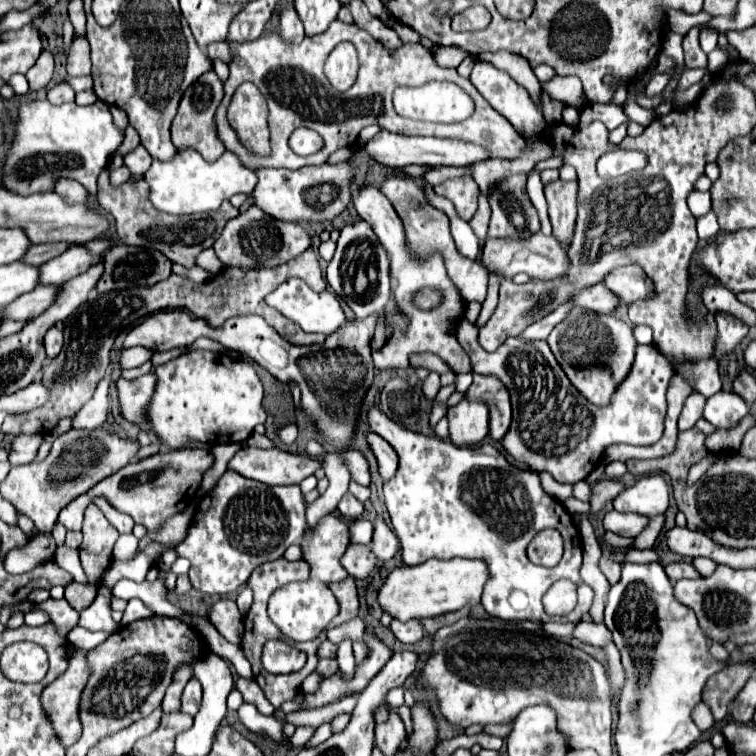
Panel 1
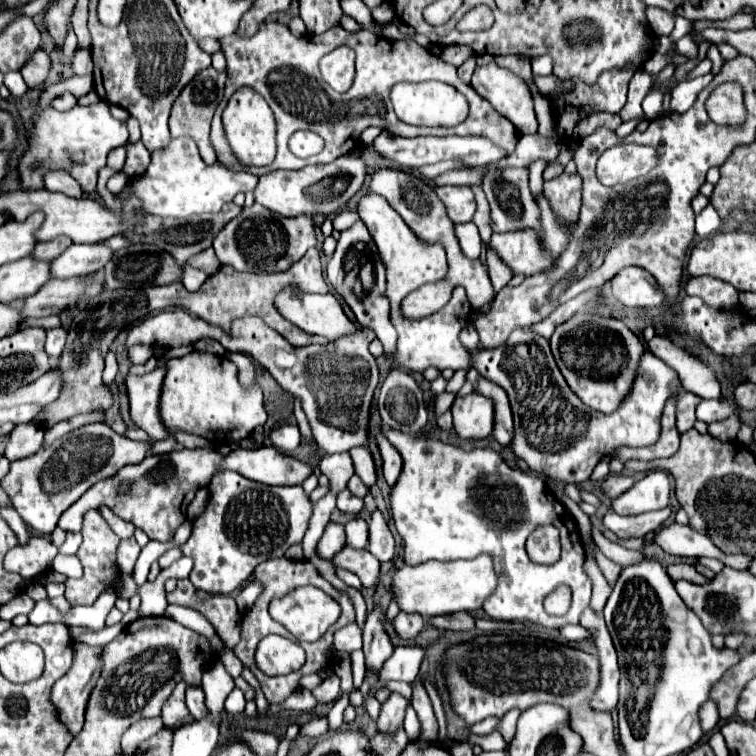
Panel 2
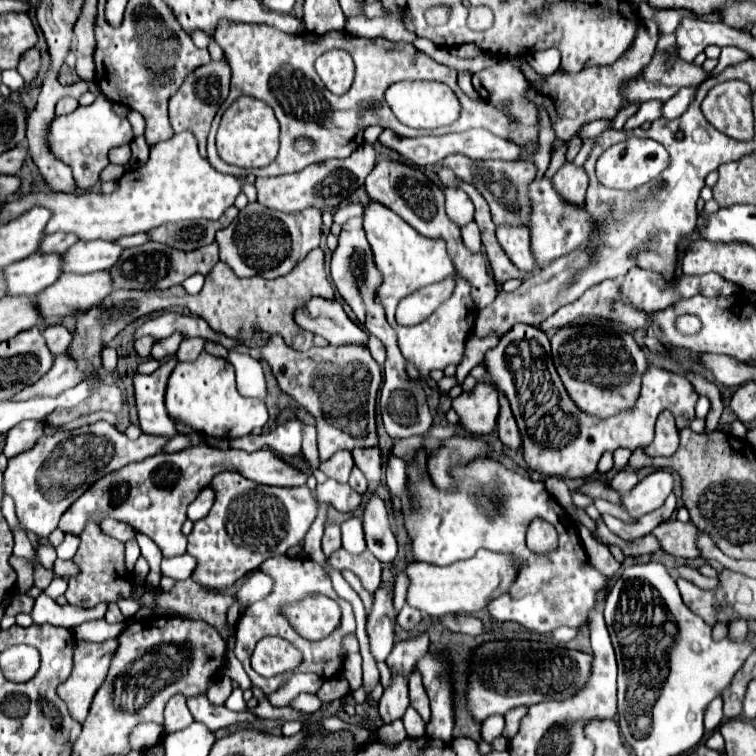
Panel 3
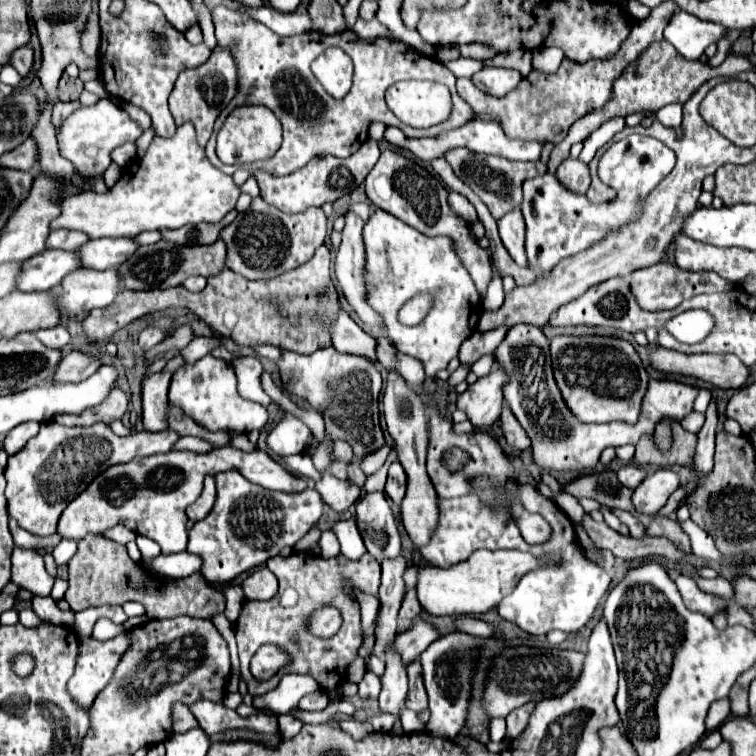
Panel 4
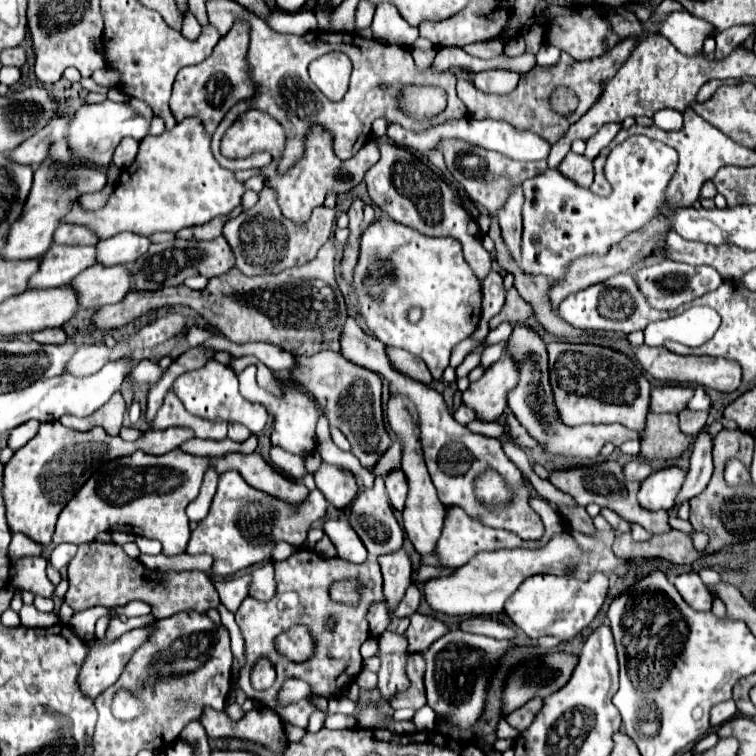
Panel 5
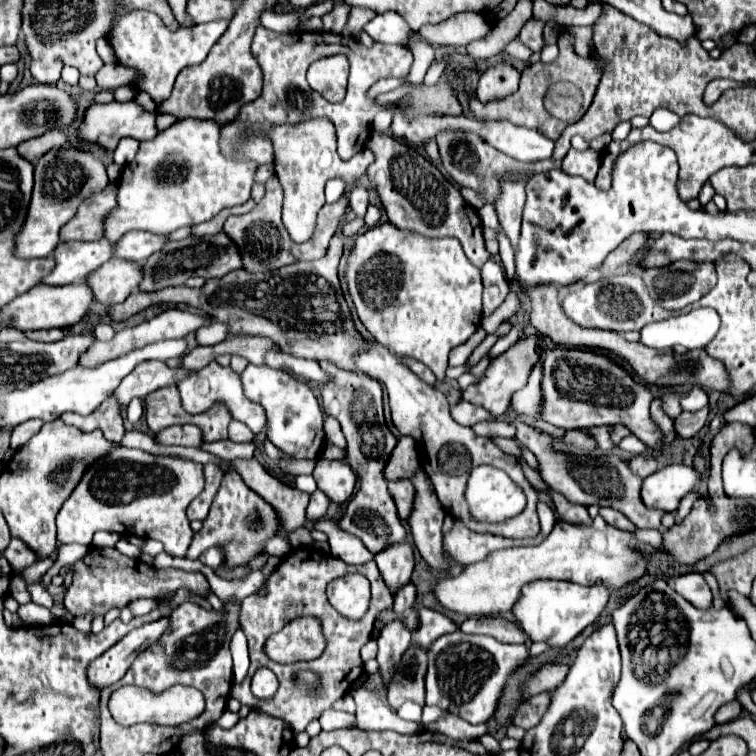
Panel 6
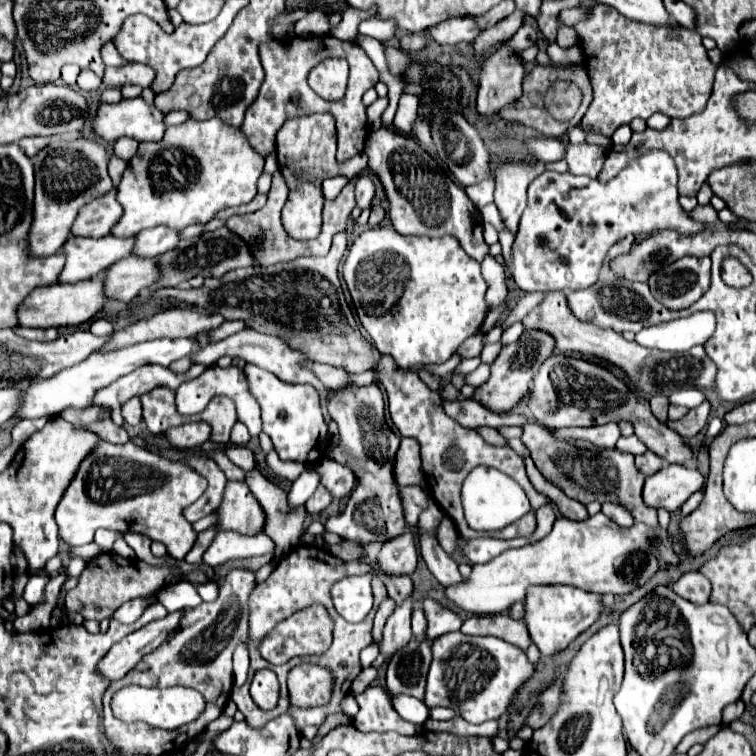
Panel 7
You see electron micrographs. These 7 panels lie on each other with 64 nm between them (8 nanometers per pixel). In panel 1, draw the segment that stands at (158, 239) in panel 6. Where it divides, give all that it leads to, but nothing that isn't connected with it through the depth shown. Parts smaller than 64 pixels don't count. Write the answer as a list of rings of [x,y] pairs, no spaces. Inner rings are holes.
[[[70,246],[64,254],[44,262],[40,266],[40,284],[64,284],[80,272],[88,270],[100,254],[90,254],[82,246]]]

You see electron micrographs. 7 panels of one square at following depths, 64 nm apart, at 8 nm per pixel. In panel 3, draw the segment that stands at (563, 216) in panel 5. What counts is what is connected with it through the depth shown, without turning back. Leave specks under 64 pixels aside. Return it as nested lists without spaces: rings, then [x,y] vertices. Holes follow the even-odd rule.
[[[626,138],[620,144],[610,146],[604,150],[604,154],[596,162],[596,176],[600,184],[608,188],[620,188],[620,190],[632,190],[640,184],[650,182],[656,178],[666,166],[668,166],[668,152],[664,150],[662,144],[654,140],[644,140],[644,138]],[[542,178],[530,184],[530,206],[532,206],[532,218],[530,218],[532,252],[540,266],[582,246],[592,234],[592,226],[590,226],[592,216],[582,206],[574,206],[562,200],[548,178]]]

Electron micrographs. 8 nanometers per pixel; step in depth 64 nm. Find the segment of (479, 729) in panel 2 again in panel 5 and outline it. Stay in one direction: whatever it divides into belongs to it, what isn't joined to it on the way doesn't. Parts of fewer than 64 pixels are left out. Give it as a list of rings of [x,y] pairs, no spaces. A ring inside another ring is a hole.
[[[504,718],[498,720],[498,726],[496,726],[496,738],[510,738],[514,740],[518,736],[518,730],[512,730],[510,724],[504,722]]]

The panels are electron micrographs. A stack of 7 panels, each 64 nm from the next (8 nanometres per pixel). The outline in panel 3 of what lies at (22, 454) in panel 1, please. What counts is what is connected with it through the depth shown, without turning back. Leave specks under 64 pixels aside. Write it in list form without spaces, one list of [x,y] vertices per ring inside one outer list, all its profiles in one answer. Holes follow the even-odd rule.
[[[26,420],[16,424],[8,434],[6,434],[6,446],[4,446],[4,456],[12,458],[18,456],[20,452],[26,452],[28,448],[34,448],[36,438],[40,438],[44,432],[44,422],[36,420]]]

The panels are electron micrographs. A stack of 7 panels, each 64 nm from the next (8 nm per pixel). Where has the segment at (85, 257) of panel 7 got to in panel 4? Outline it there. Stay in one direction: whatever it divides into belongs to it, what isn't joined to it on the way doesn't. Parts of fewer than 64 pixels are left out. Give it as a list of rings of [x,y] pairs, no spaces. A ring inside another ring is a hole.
[[[44,250],[40,256],[32,256],[22,262],[20,276],[16,276],[16,288],[20,292],[44,292],[58,286],[60,280],[76,268],[76,252]]]

